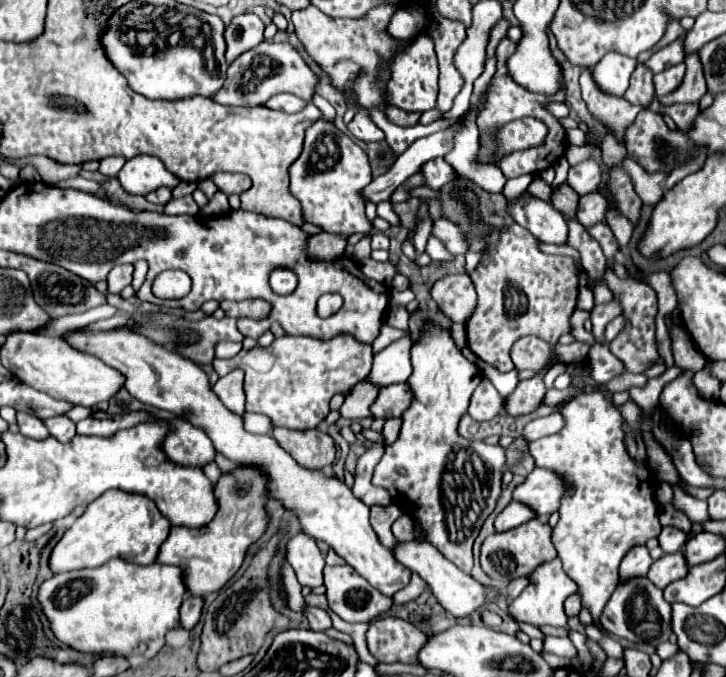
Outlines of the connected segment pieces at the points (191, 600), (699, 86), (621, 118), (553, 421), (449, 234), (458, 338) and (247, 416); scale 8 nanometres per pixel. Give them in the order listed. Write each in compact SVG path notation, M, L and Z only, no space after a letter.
M188 597L184 605L180 605L180 627L190 631L198 619L200 619L200 609L202 609L202 597Z
M690 53L686 55L684 63L686 63L686 75L680 89L674 89L672 93L668 93L668 97L660 97L660 105L700 101L700 97L706 93L706 81L704 81L702 65L700 65L700 55Z
M590 69L582 71L580 87L582 87L582 99L586 101L590 115L600 125L604 125L606 131L610 131L618 139L618 143L624 143L624 131L628 129L628 125L632 125L632 121L636 119L636 115L642 107L630 105L624 97L604 95L596 87Z
M554 413L554 415L548 415L548 417L538 417L538 419L530 421L524 427L522 437L526 441L534 441L534 439L540 439L544 435L550 435L550 433L560 431L562 425L564 425L564 421L562 421L562 415L560 413Z
M438 219L432 225L432 235L440 239L444 246L454 255L464 255L467 245L464 245L464 239L458 231L458 227L446 219Z
M453 323L449 327L458 349L464 349L468 345L468 339L466 339L466 325L460 323Z
M244 413L244 428L255 434L266 434L273 430L271 420L262 414Z

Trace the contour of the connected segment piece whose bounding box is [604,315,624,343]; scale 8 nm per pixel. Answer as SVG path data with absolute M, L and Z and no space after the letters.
M618 315L614 321L610 321L608 327L606 327L606 331L604 331L604 339L606 339L606 343L610 343L610 341L620 333L622 327L624 327L624 317L622 317L622 315Z

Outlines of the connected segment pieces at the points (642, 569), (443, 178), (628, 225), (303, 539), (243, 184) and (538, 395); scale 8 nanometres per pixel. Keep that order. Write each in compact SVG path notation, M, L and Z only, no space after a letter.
M638 545L636 549L630 549L628 557L624 557L620 563L620 577L644 577L650 565L652 559L648 555L648 549L644 545Z
M440 157L432 159L432 161L426 161L424 167L420 169L420 175L424 177L424 185L428 185L430 189L440 189L442 185L446 185L454 179L452 167Z
M608 207L606 211L606 223L612 227L616 239L620 241L620 247L626 247L628 241L630 241L630 235L632 235L632 221L628 221L628 217L620 217L620 213L616 213L616 209Z
M306 533L290 537L286 543L286 559L294 567L300 585L308 585L312 589L322 585L324 555L318 549L314 537L308 537Z
M216 173L210 177L220 191L226 195L240 195L252 187L250 177L244 177L244 173Z
M544 369L544 373L536 373L532 379L518 383L514 393L510 393L506 397L506 407L504 407L506 415L512 415L512 417L526 415L540 405L544 393L546 393L546 387L544 387L546 371L548 369Z

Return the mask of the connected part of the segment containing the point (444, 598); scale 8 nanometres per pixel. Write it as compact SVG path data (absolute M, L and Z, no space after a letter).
M398 541L396 547L392 549L396 561L400 561L402 565L406 565L410 571L418 573L430 587L430 591L434 593L434 597L438 599L438 603L450 611L454 617L468 617L474 609L480 609L486 601L482 585L468 577L466 573L462 573L460 569L456 569L456 565L452 565L452 561L448 561L432 543L428 541Z

